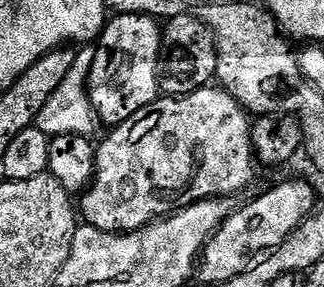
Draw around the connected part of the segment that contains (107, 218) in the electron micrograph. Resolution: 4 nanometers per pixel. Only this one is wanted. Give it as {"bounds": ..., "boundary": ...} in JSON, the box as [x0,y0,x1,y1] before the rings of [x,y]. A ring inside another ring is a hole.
{"bounds":[79,86,259,232],"boundary":[[[206,86],[195,90],[186,96],[162,95],[153,104],[148,104],[139,114],[127,118],[127,122],[116,125],[113,132],[105,141],[97,144],[97,161],[93,167],[93,178],[89,181],[84,192],[79,196],[79,216],[88,227],[104,232],[137,232],[140,228],[146,228],[153,221],[171,216],[181,208],[191,206],[200,200],[215,200],[218,198],[233,198],[236,192],[241,192],[253,180],[253,175],[259,171],[253,155],[253,143],[251,142],[251,117],[244,108],[231,98],[231,94],[220,86]]]}

